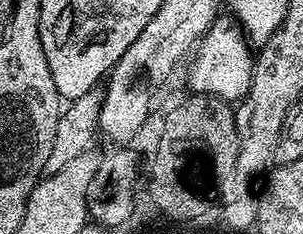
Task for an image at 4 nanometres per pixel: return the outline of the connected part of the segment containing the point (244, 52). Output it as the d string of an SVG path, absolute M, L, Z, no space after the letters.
M217 16L216 22L196 45L186 65L189 90L192 93L209 93L229 103L245 97L252 82L254 53L243 29L231 16Z

